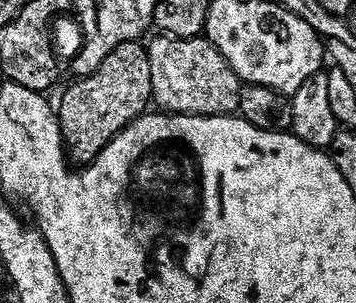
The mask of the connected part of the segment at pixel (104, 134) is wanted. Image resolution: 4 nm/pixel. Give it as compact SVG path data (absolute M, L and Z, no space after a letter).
M139 40L117 44L92 74L76 77L74 81L64 92L59 106L57 102L59 134L63 138L66 157L72 163L86 164L99 155L113 136L126 130L133 119L152 105L146 45Z

